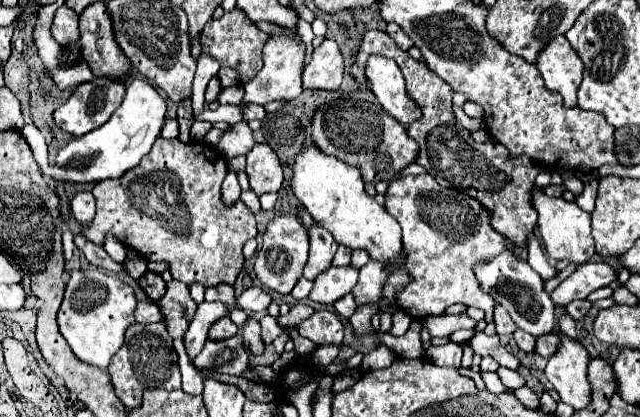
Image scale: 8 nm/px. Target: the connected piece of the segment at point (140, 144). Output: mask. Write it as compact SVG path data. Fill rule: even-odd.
M134 77L126 89L122 105L112 113L110 121L94 129L94 133L86 133L86 137L76 137L68 145L64 145L56 155L56 163L46 167L42 173L52 177L54 181L72 185L118 179L128 169L134 169L146 153L150 153L156 137L162 131L164 115L166 101L146 83L146 79Z

